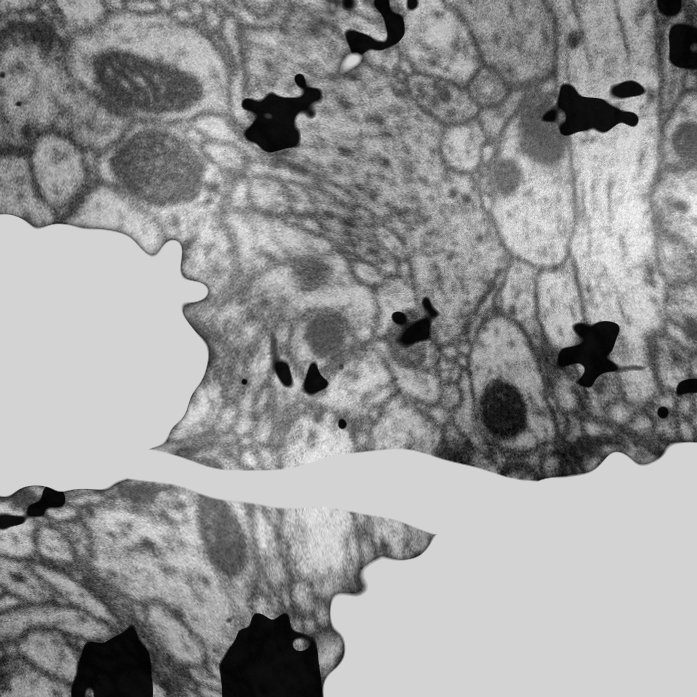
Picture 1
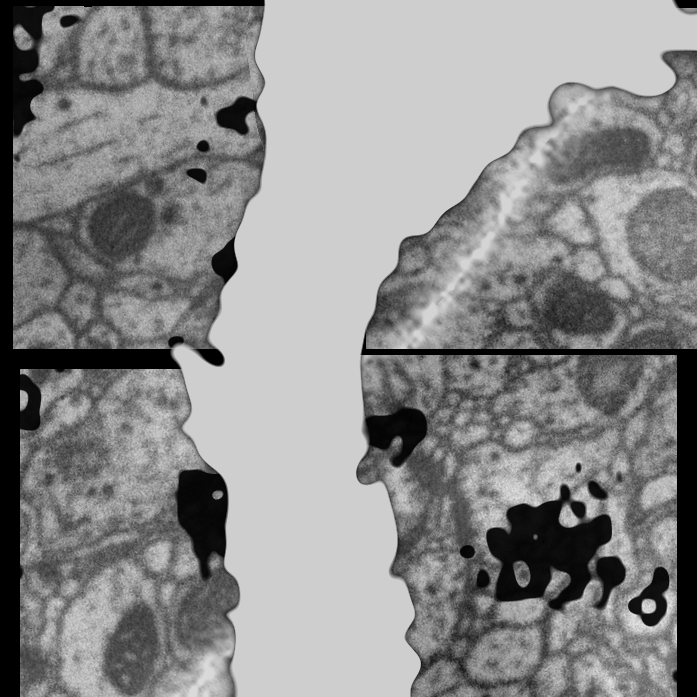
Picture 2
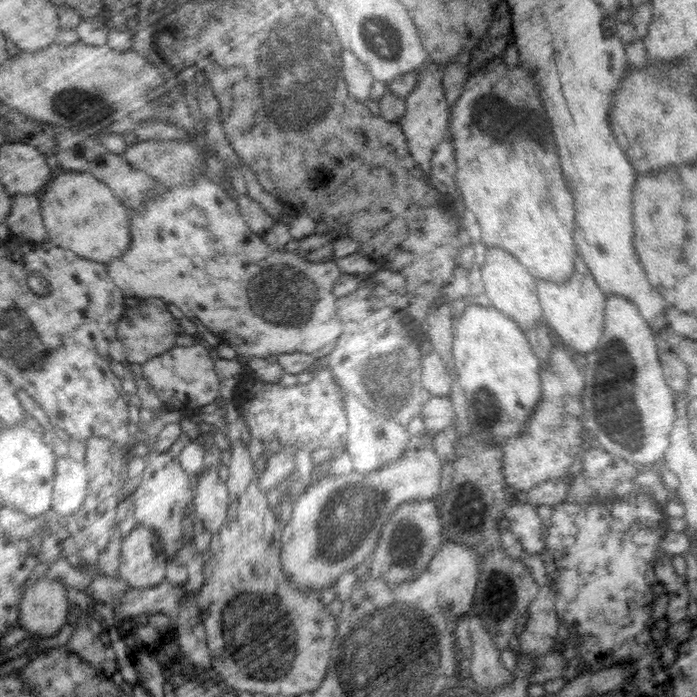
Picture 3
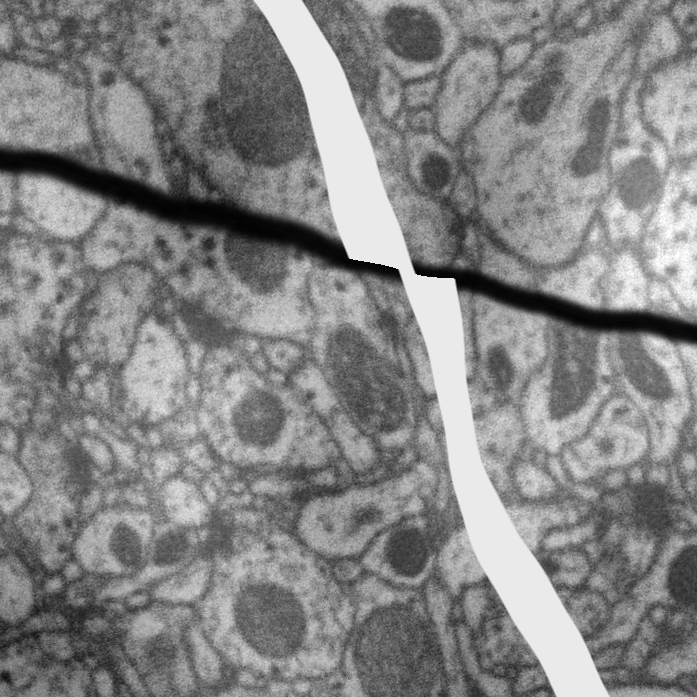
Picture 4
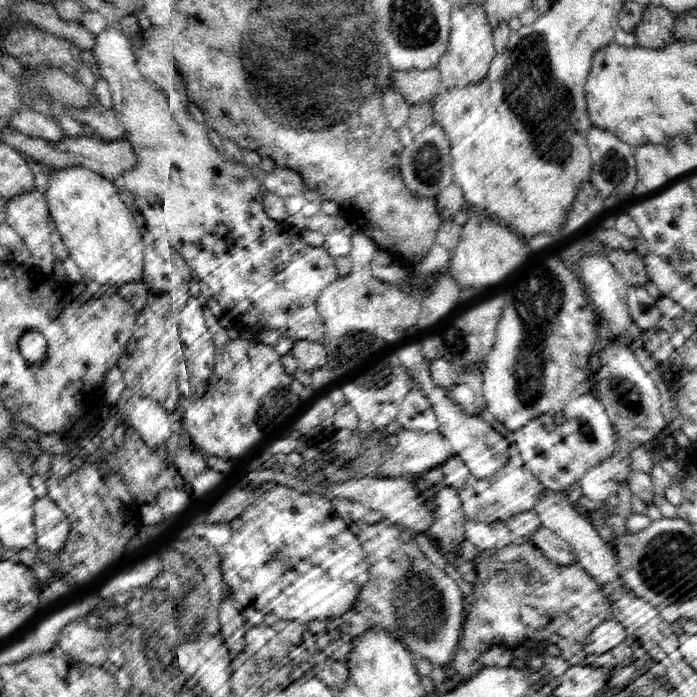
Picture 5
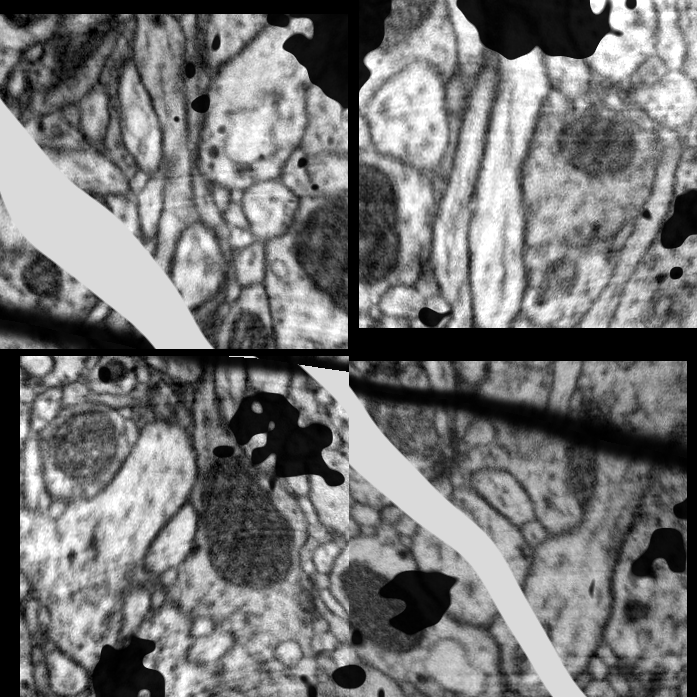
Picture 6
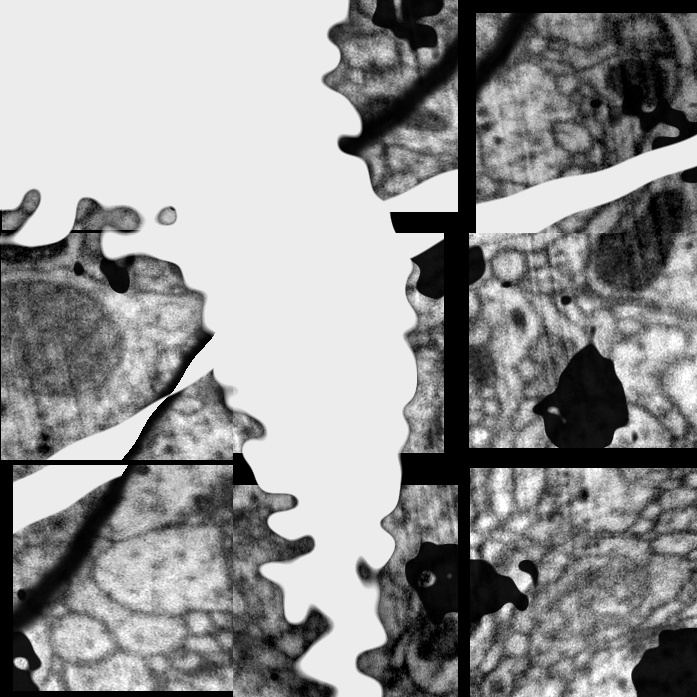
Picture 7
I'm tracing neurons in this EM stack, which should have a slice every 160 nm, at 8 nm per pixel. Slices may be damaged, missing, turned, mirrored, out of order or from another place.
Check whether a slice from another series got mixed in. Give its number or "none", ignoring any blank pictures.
6

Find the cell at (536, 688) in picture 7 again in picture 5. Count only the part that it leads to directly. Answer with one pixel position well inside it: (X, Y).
(77, 639)

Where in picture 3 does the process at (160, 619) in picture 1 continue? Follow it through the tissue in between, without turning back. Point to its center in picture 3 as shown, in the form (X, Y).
(141, 560)

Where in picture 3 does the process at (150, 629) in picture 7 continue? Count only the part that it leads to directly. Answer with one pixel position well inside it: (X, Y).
(24, 222)

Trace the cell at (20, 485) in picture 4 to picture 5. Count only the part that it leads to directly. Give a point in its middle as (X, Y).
(52, 526)

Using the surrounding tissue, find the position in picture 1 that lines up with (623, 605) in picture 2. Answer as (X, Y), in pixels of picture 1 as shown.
(47, 608)

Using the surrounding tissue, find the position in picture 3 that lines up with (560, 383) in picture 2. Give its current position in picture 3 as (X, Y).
(251, 577)

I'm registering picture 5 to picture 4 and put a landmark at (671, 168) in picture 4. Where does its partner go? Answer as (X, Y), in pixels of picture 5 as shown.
(644, 155)

